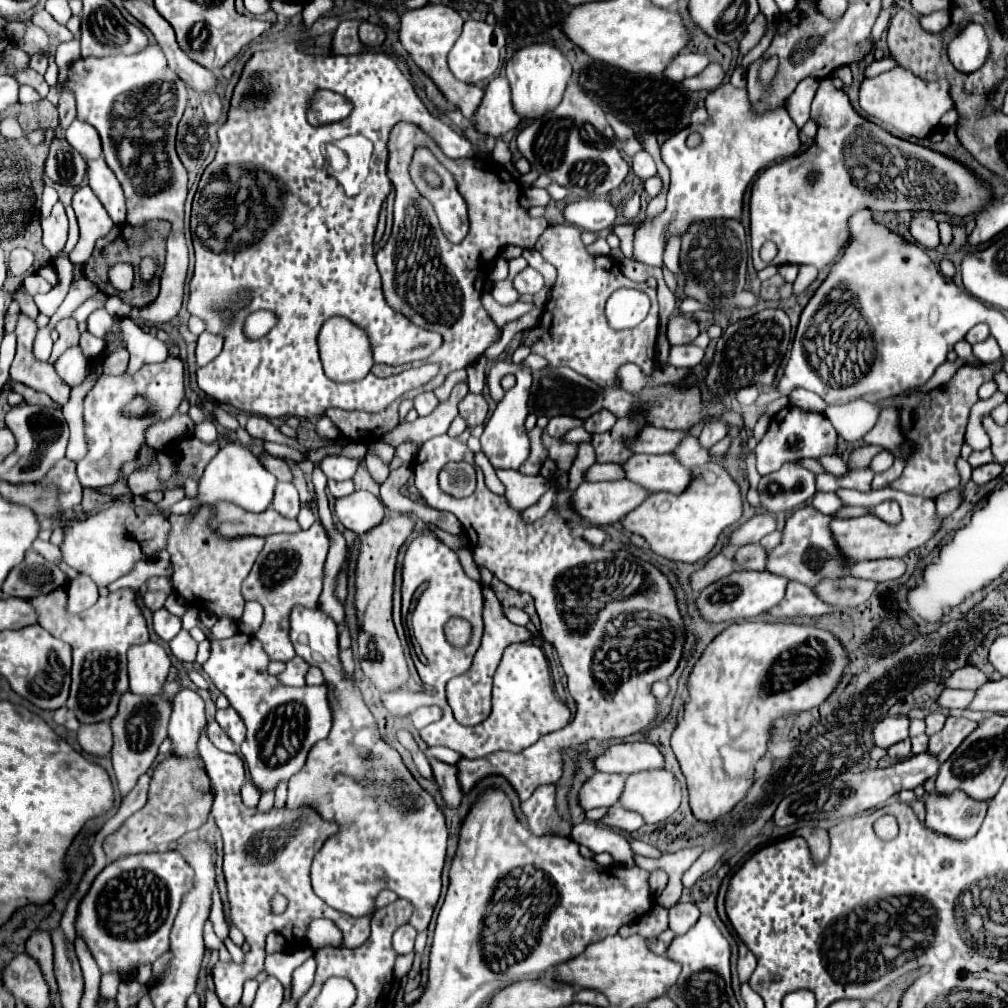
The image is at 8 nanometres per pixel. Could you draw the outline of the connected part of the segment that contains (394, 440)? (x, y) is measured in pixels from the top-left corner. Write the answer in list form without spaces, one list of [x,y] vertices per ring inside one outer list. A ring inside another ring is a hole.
[[[459,382],[449,400],[441,402],[435,412],[431,412],[425,418],[417,418],[415,422],[401,422],[395,430],[385,434],[380,441],[391,445],[393,448],[405,444],[405,442],[415,442],[415,444],[423,444],[427,440],[431,440],[433,436],[445,434],[449,424],[453,422],[453,418],[457,416],[457,404],[459,400],[465,398],[465,394],[469,392],[467,382]]]

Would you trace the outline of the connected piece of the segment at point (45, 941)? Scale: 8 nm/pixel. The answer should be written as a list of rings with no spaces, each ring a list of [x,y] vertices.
[[[35,932],[25,944],[25,952],[39,962],[39,968],[51,988],[51,998],[53,998],[57,994],[57,984],[55,984],[55,972],[53,972],[53,946],[51,946],[49,934]]]

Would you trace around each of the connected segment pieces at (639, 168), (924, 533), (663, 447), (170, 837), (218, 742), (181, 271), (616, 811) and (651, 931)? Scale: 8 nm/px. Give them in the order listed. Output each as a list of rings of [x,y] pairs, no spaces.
[[[641,150],[641,152],[637,152],[637,154],[633,156],[631,168],[633,168],[633,172],[635,172],[641,180],[647,180],[647,178],[651,178],[651,176],[657,174],[657,168],[655,168],[655,162],[653,162],[651,154],[645,152],[645,150]]]
[[[895,492],[897,502],[903,512],[903,520],[899,524],[885,524],[873,514],[865,514],[859,518],[847,520],[831,520],[831,534],[835,536],[835,544],[839,544],[839,552],[843,556],[851,556],[851,566],[861,560],[877,560],[877,558],[897,558],[905,556],[911,550],[923,546],[933,532],[941,526],[941,520],[935,518],[935,500],[923,496],[909,496],[903,492]]]
[[[647,426],[643,428],[643,432],[639,432],[639,436],[635,438],[635,444],[631,444],[631,452],[633,454],[669,454],[677,448],[677,444],[685,436],[687,432]]]
[[[176,754],[166,756],[155,768],[149,786],[147,804],[129,816],[119,830],[103,840],[103,850],[109,860],[117,860],[129,854],[155,852],[161,844],[179,840],[183,834],[199,830],[209,816],[213,804],[213,788],[205,772],[202,758],[183,758]]]
[[[209,722],[209,724],[207,724],[207,732],[209,732],[211,742],[213,742],[219,750],[223,750],[223,752],[235,752],[233,740],[221,730],[221,726],[219,726],[217,722]]]
[[[149,44],[143,52],[133,56],[107,56],[107,58],[77,58],[67,68],[67,80],[61,86],[71,92],[77,102],[77,118],[91,124],[103,142],[105,162],[121,182],[127,198],[127,222],[135,228],[143,228],[149,220],[165,218],[173,224],[173,232],[167,240],[167,258],[161,274],[161,290],[153,304],[143,310],[143,318],[151,322],[163,322],[175,318],[183,304],[185,278],[187,278],[187,244],[183,236],[183,208],[187,198],[187,170],[175,152],[175,132],[187,104],[187,90],[179,76],[167,66],[167,60],[157,44]]]
[[[611,806],[607,810],[607,814],[599,820],[603,822],[605,826],[609,828],[617,828],[617,830],[623,830],[623,832],[635,832],[639,830],[645,822],[643,818],[637,814],[637,812],[631,812],[631,810],[625,810],[621,806]]]
[[[653,906],[651,912],[647,912],[647,916],[643,916],[641,920],[637,922],[631,922],[631,924],[625,924],[619,934],[621,936],[629,936],[629,934],[641,934],[643,938],[649,938],[649,936],[659,936],[661,932],[667,930],[667,910],[663,906]]]

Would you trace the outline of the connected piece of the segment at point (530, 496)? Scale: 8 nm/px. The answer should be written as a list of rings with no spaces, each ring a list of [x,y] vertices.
[[[497,470],[497,476],[505,484],[505,498],[513,510],[537,504],[549,490],[549,480],[543,476],[525,476],[519,470]]]

